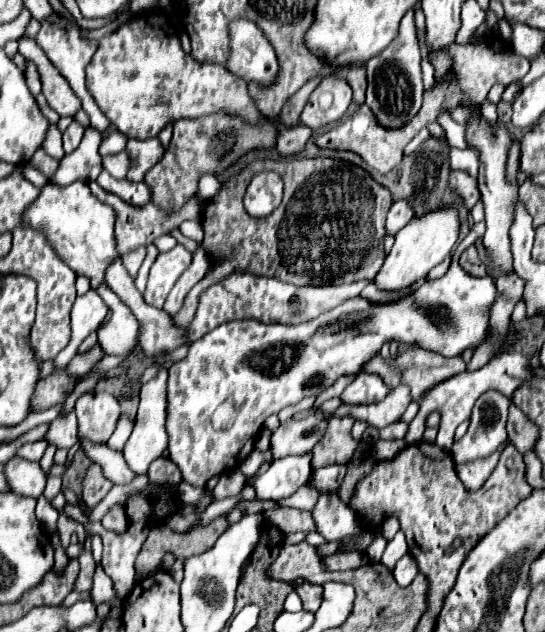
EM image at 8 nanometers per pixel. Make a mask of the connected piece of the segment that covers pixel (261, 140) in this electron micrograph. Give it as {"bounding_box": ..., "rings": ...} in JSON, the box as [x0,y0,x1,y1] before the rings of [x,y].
{"bounding_box":[144,112,276,212],"rings":[[[224,112],[196,120],[178,120],[174,124],[174,136],[168,152],[146,173],[144,181],[152,190],[152,202],[162,210],[172,212],[184,206],[184,202],[196,194],[196,184],[202,174],[220,174],[224,168],[234,164],[244,152],[250,152],[254,148],[272,148],[274,144],[276,128],[270,118],[266,118],[264,124],[258,126],[250,126],[240,118],[230,118]]]}

